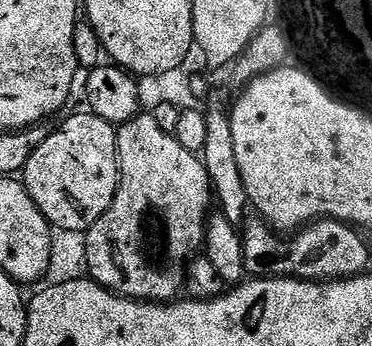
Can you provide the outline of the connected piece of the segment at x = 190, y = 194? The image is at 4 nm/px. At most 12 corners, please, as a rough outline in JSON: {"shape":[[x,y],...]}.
{"shape":[[153,114],[118,125],[119,189],[90,279],[171,302],[213,187]]}

